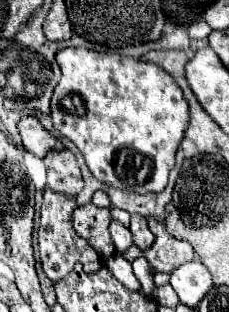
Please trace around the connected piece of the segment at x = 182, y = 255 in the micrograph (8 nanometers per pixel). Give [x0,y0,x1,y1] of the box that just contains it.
[121,218,193,272]

